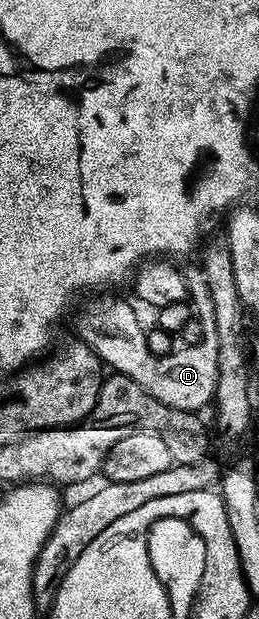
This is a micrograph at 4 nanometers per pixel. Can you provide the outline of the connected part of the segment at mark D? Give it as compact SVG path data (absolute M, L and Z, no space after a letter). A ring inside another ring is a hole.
M111 294L106 296L109 297L96 297L97 300L86 306L77 322L78 339L89 345L108 369L131 378L165 406L194 412L208 407L219 382L220 331L217 330L217 318L214 318L211 330L201 326L202 341L172 349L169 355L155 355L149 350L146 327L141 326L134 308L121 298L113 298Z

